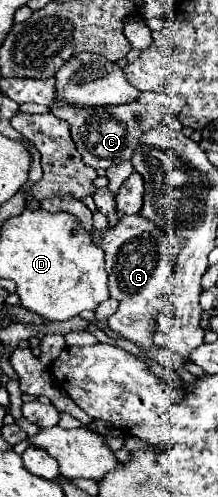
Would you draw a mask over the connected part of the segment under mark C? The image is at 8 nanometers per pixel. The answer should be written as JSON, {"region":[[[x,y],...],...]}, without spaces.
{"region":[[[141,91],[133,103],[125,103],[125,105],[83,109],[83,107],[73,107],[67,103],[57,103],[55,107],[51,107],[53,109],[51,113],[69,123],[71,137],[85,165],[93,169],[109,169],[111,165],[129,161],[133,155],[133,149],[137,147],[141,133],[159,125],[167,113],[179,113],[183,103],[185,103],[183,97],[179,97],[177,101],[175,97],[169,97],[165,93]]]}

